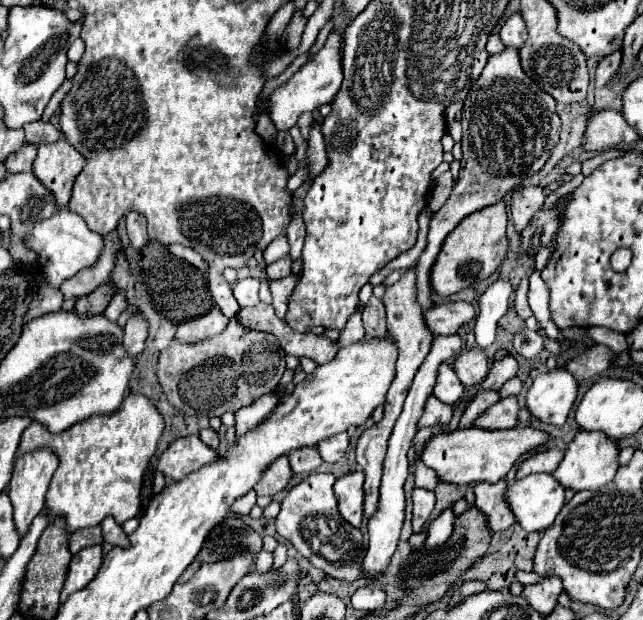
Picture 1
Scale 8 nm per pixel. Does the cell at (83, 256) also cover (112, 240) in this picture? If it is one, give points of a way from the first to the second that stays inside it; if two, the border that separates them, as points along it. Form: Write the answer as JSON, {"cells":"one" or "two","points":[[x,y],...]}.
{"cells":"two","points":[[60,289],[64,280],[71,278],[82,270],[93,268],[97,264],[98,258],[102,255],[102,250],[105,248],[104,237]]}

